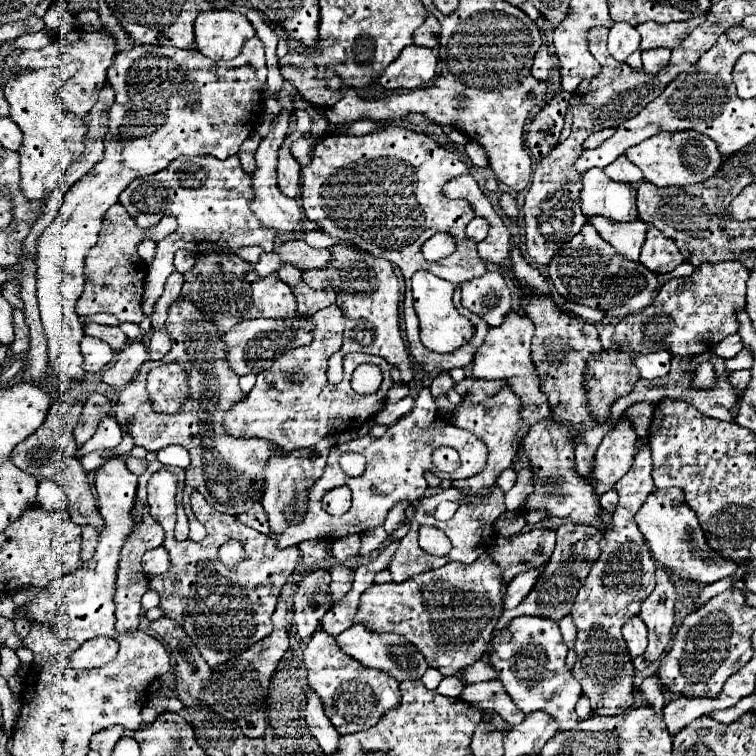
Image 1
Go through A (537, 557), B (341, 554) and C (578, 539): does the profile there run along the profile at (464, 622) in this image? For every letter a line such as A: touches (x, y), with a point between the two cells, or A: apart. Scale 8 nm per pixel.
A: touches (497, 565)
B: apart
C: touches (496, 623)

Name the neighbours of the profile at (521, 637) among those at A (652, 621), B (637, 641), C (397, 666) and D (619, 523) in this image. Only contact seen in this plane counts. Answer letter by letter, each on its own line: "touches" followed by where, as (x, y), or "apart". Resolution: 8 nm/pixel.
A: apart
B: apart
C: apart
D: touches (577, 681)

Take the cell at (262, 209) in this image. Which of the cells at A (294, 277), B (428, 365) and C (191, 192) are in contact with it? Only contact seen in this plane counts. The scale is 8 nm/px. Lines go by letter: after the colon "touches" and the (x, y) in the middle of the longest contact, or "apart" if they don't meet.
A: apart
B: touches (276, 167)
C: touches (252, 211)

